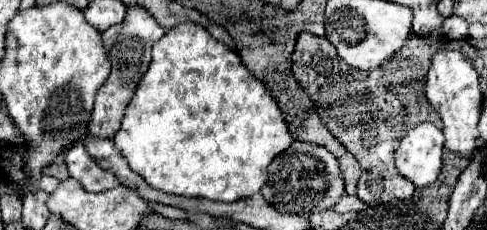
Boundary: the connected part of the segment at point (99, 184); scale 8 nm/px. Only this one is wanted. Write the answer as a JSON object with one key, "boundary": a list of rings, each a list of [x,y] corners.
{"boundary":[[[75,143],[73,147],[67,149],[65,163],[69,169],[69,175],[81,183],[85,191],[105,191],[117,187],[117,177],[111,171],[101,169],[93,157],[85,151],[81,143]]]}

